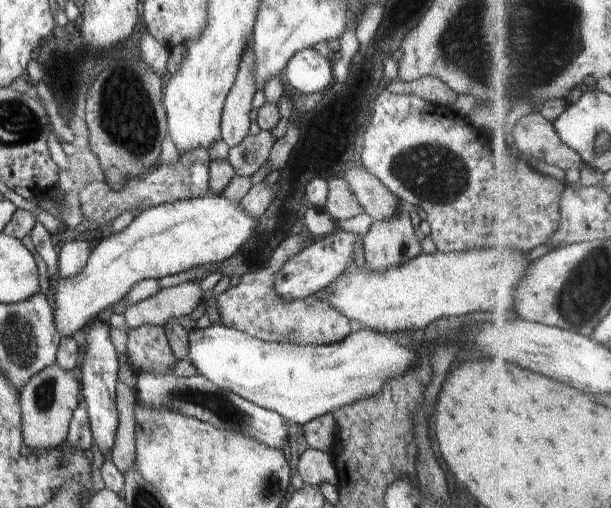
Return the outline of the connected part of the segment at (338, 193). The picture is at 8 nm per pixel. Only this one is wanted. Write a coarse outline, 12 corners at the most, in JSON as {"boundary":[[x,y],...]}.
{"boundary":[[343,178],[325,182],[324,210],[334,221],[364,212]]}

